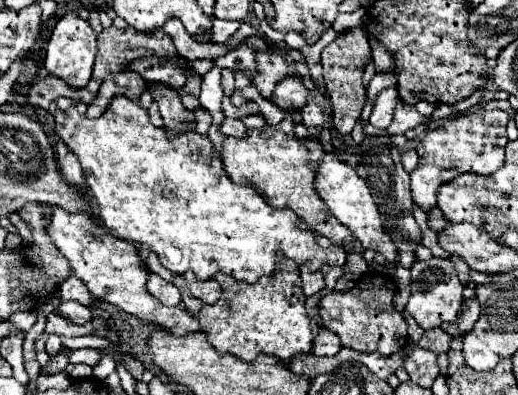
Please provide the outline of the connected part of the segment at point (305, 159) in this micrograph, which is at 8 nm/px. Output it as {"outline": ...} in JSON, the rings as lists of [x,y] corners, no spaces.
{"outline":[[[285,117],[279,125],[265,125],[261,131],[249,129],[245,139],[227,137],[223,143],[223,167],[233,183],[253,187],[271,207],[293,209],[313,231],[325,235],[341,247],[351,247],[355,243],[353,233],[333,217],[333,213],[325,207],[325,201],[317,195],[317,189],[313,189],[323,155],[325,149],[321,141],[295,137],[291,117]]]}

